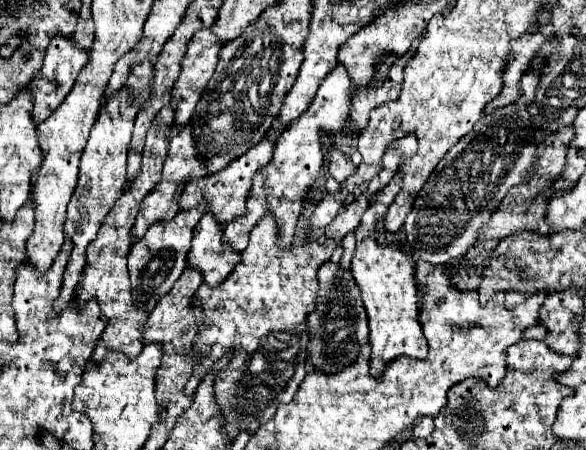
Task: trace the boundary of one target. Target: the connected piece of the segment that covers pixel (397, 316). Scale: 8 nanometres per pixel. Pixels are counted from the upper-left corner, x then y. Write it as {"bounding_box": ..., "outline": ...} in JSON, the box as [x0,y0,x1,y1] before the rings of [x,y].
{"bounding_box":[351,217,427,377],"outline":[[[375,217],[375,221],[365,221],[361,219],[361,225],[357,227],[355,235],[357,235],[357,251],[353,255],[351,261],[351,271],[353,277],[357,281],[357,285],[361,287],[361,299],[365,303],[367,315],[369,315],[369,341],[371,341],[371,373],[373,377],[381,377],[381,373],[385,371],[385,365],[401,355],[413,357],[413,359],[425,359],[427,357],[427,341],[423,337],[419,319],[417,319],[417,289],[415,289],[415,269],[413,269],[413,261],[411,257],[399,247],[399,245],[379,245],[379,241],[375,239],[377,233],[377,221],[379,217]]]}

